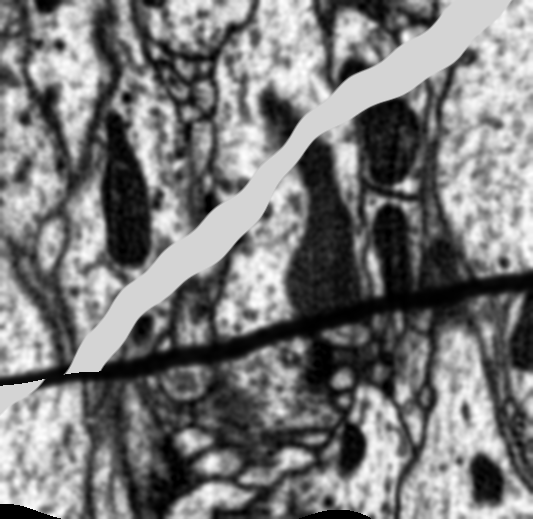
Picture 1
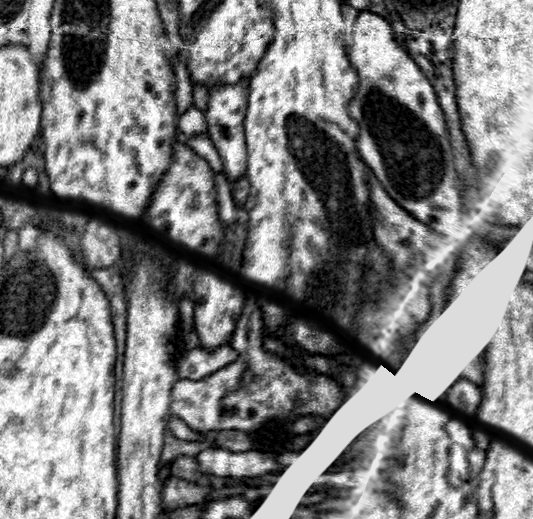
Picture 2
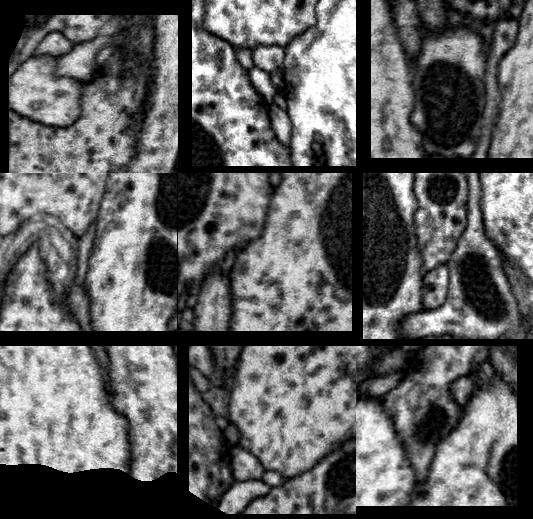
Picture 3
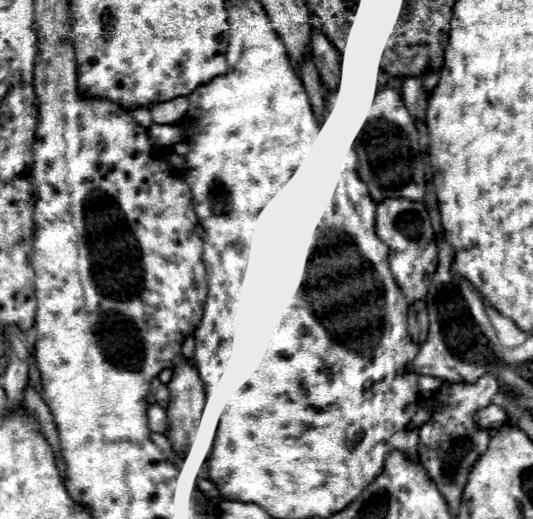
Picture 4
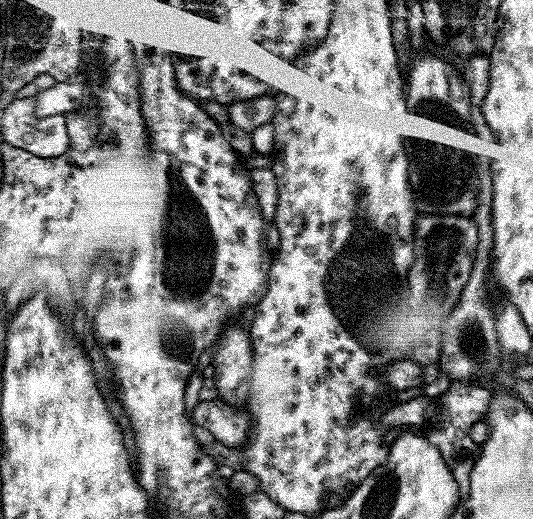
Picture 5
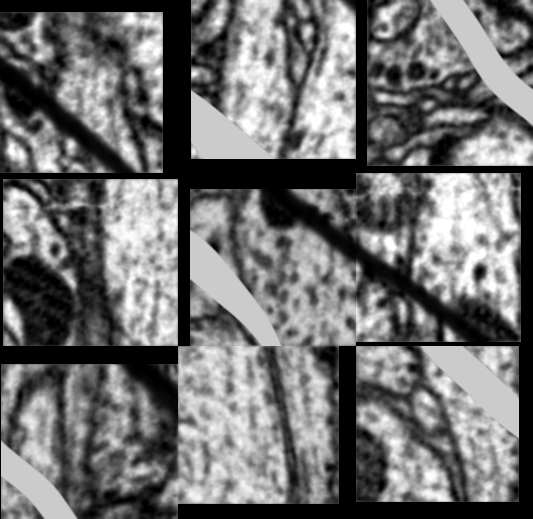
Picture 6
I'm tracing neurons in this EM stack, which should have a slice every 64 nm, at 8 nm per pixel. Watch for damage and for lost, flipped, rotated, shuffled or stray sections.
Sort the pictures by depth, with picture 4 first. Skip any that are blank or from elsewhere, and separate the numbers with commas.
4, 3, 5, 1, 2, 6

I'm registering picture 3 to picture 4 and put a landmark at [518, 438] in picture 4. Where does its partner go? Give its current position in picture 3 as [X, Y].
[506, 420]

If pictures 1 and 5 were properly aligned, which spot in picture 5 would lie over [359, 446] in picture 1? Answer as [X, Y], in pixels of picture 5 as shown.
[394, 486]

